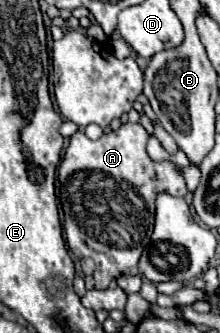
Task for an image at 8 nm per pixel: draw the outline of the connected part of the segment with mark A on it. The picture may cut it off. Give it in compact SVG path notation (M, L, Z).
M126 123L118 131L110 131L96 141L88 139L84 133L78 131L70 137L68 149L58 167L66 243L72 255L94 259L96 289L108 289L110 281L120 275L138 275L138 259L144 247L150 243L152 235L156 195L158 193L170 193L176 197L186 195L186 185L180 173L176 173L176 163L172 161L154 163L146 153L146 143L148 143L148 133L138 123Z

